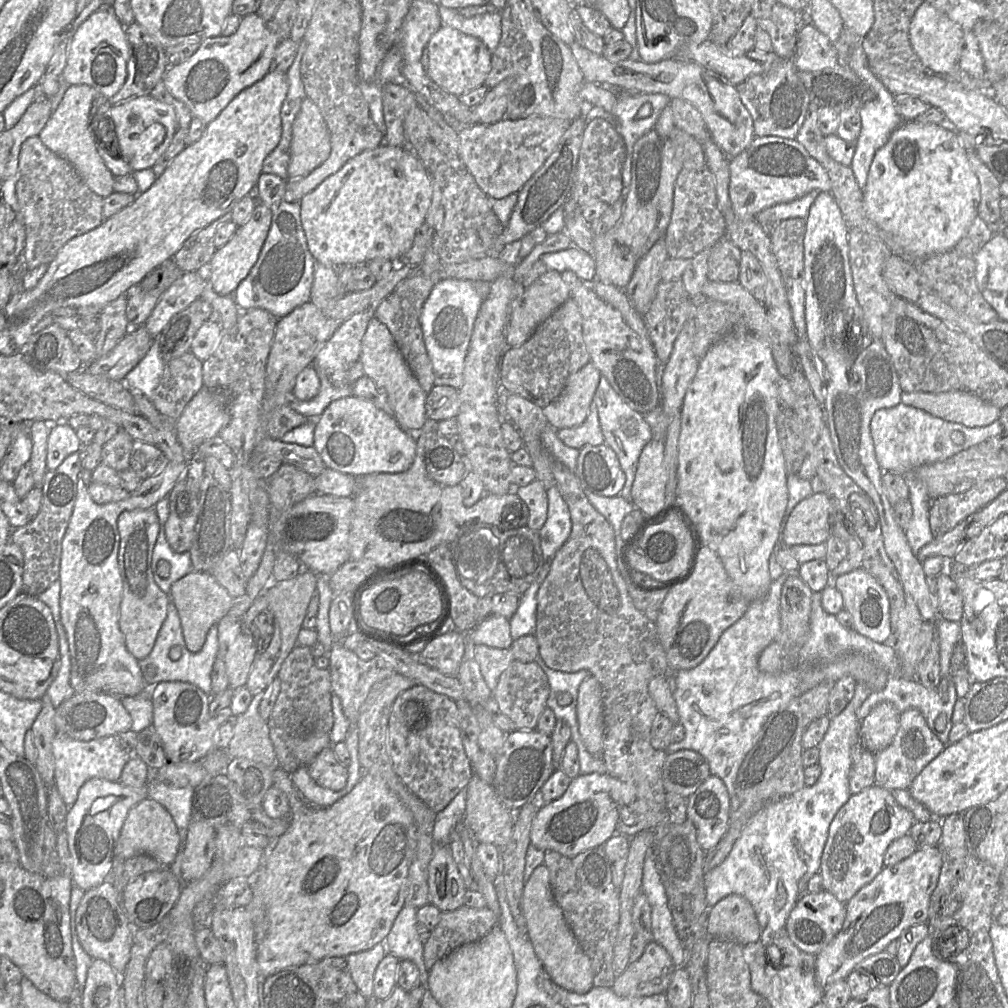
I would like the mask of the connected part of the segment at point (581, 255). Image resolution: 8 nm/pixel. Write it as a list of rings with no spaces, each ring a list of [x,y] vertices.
[[[573,245],[565,250],[546,253],[540,259],[548,270],[555,270],[559,273],[571,270],[588,284],[593,284],[596,279],[594,258]]]

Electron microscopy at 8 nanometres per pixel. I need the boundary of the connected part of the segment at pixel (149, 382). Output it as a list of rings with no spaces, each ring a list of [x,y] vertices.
[[[155,338],[146,355],[124,377],[122,382],[132,392],[139,392],[146,398],[152,399],[165,365],[160,355],[157,338]]]

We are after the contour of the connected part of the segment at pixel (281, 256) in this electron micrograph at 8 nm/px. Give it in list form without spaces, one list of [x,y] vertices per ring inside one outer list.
[[[282,200],[276,209],[271,210],[271,225],[259,257],[246,278],[239,283],[232,297],[241,311],[262,308],[279,319],[288,315],[298,306],[310,301],[316,261],[308,250],[305,233],[302,228],[300,202]]]

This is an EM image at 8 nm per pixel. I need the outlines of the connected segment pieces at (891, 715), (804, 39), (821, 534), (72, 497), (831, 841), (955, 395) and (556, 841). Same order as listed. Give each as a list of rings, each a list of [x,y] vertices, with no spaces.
[[[889,702],[877,704],[860,722],[859,741],[877,754],[893,741],[899,727],[900,712]]]
[[[812,23],[801,24],[793,61],[799,71],[820,71],[840,62],[834,43]]]
[[[813,493],[793,509],[782,532],[782,542],[788,547],[818,545],[831,535],[829,516],[831,503],[828,496]]]
[[[77,452],[69,455],[57,469],[52,471],[47,470],[41,485],[42,503],[38,514],[26,525],[12,530],[10,541],[20,547],[24,557],[22,592],[25,594],[38,597],[47,590],[53,582],[59,579],[62,540],[76,502],[77,481],[81,469],[80,455],[79,452]]]
[[[874,784],[851,795],[829,826],[819,870],[823,890],[843,903],[852,899],[884,867],[883,858],[889,844],[908,834],[914,822],[913,814],[898,804],[886,788]]]
[[[965,391],[902,392],[901,402],[943,420],[966,427],[982,427],[999,420],[1001,409]]]
[[[607,773],[578,775],[560,798],[540,805],[532,821],[530,842],[543,851],[550,849],[575,857],[587,849],[604,845],[616,833],[620,811],[636,799],[633,785]]]

